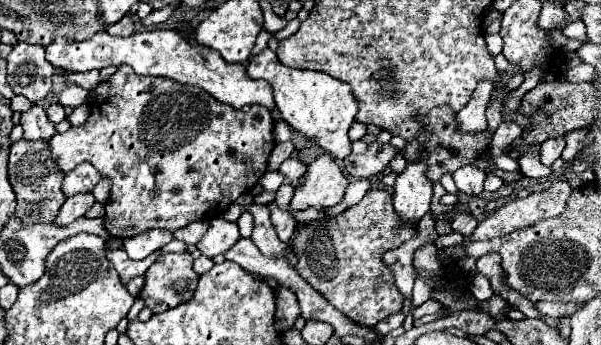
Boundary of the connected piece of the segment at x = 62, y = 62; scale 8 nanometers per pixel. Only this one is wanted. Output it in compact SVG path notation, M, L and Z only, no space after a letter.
M154 29L144 33L134 33L130 37L114 37L106 31L96 33L96 37L90 37L88 41L68 41L66 37L56 37L46 49L46 61L54 65L56 69L64 69L66 73L82 73L90 69L102 69L108 65L130 65L136 75L154 75L154 77L168 77L172 81L184 83L184 85L196 85L210 95L214 95L218 101L232 105L234 109L240 109L244 105L264 105L268 109L274 107L272 89L266 81L250 79L246 75L246 65L232 65L226 63L216 51L212 49L196 49L196 45L188 45L184 41L184 35L172 31L172 29Z

